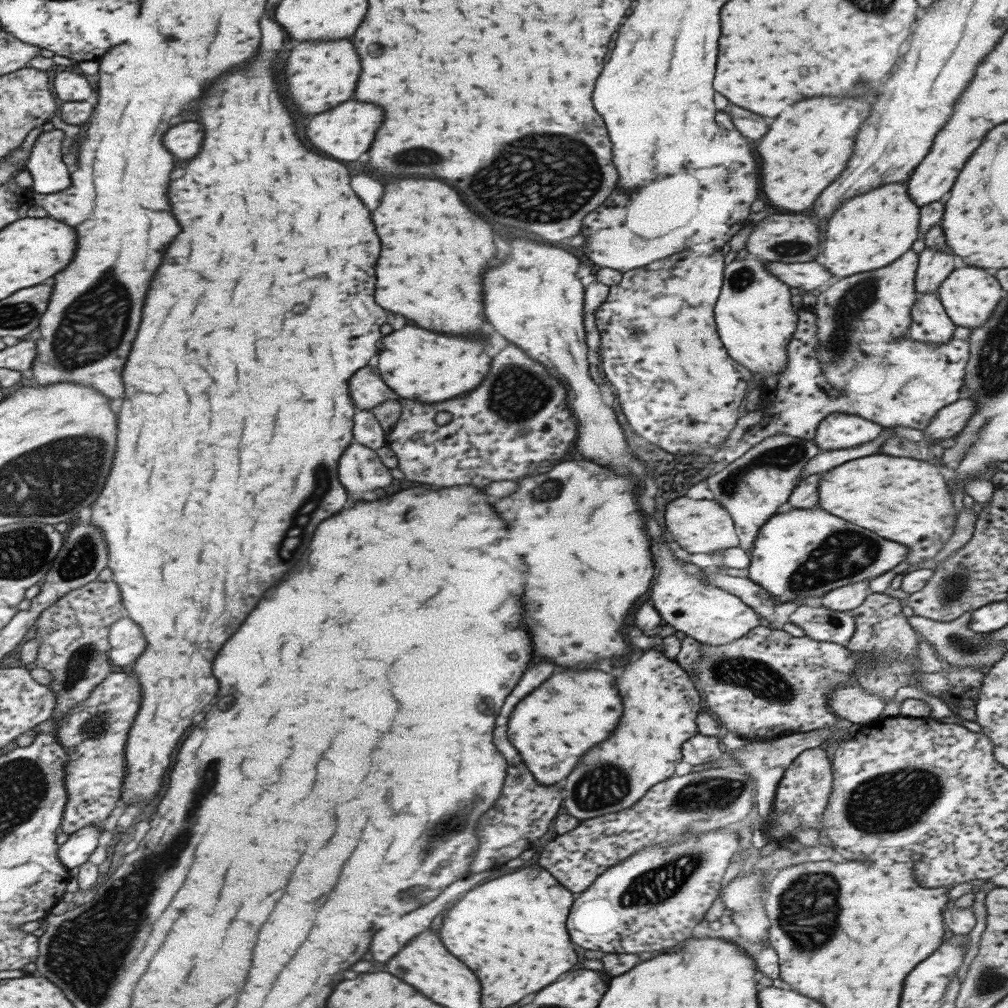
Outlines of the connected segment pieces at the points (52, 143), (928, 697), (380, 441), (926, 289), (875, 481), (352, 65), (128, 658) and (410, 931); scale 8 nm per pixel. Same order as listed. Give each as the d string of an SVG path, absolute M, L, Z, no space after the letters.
M51 130L39 134L31 146L25 170L29 170L29 174L33 176L35 198L61 192L71 182L71 174L67 174L61 162L63 140L65 134L61 130Z
M901 686L899 690L895 690L893 700L891 700L889 704L885 704L883 712L881 712L877 718L879 718L879 720L897 718L897 716L899 716L899 706L901 706L901 702L905 702L907 698L925 702L925 704L931 708L929 718L933 718L933 720L941 720L941 718L947 718L947 716L955 716L955 714L947 708L947 704L945 704L943 700L939 700L937 696L933 696L933 694L929 694L929 692L921 690L921 688L915 688L915 686Z
M357 410L353 416L353 440L369 450L379 450L385 446L385 432L377 422L375 414L369 410Z
M925 248L919 254L919 266L915 272L915 292L919 296L937 294L939 286L953 272L953 256Z
M871 454L865 458L855 458L849 462L843 462L841 466L825 472L819 480L819 502L817 506L825 512L831 512L833 516L839 516L851 524L859 524L861 528L867 528L875 534L879 534L885 540L899 542L903 548L907 548L907 558L903 560L909 566L935 560L935 556L947 546L949 538L955 534L955 510L951 502L951 492L939 474L939 468L913 458L897 458L897 456L883 456L883 454Z
M335 40L335 42L307 42L307 44L297 44L287 60L285 60L285 66L283 66L283 84L289 86L285 90L285 98L287 102L295 108L297 114L319 114L319 112L325 112L341 102L345 102L351 94L353 94L353 88L355 88L355 82L357 82L357 76L359 76L359 60L355 56L355 50L351 46L349 40Z
M119 618L115 624L109 626L109 662L115 668L125 668L133 664L133 660L139 656L139 652L145 646L143 634L135 622L129 618Z
M471 874L465 880L453 882L449 888L445 888L435 900L431 900L429 904L401 916L399 920L395 920L393 924L381 928L379 932L375 932L373 940L371 940L371 956L377 962L387 962L393 954L397 954L411 938L415 938L423 928L427 928L431 924L431 920L449 904L453 902L459 894L471 890L473 886L477 886L483 880L481 874Z

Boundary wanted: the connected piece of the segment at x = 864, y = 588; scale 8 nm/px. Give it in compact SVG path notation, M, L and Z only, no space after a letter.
M859 580L859 582L829 590L827 594L821 596L821 604L823 604L823 608L829 608L833 612L851 612L853 608L861 606L869 594L871 594L869 582Z

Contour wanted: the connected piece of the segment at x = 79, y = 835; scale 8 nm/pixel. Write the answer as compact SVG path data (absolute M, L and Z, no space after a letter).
M89 826L89 828L83 828L75 834L71 834L67 838L67 842L63 842L59 848L57 848L57 858L59 862L71 870L71 868L77 868L81 864L87 862L89 854L97 848L97 838L99 838L101 830L97 826Z

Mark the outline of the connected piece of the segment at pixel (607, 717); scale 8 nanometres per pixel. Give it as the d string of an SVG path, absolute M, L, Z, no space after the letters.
M563 670L561 674L551 674L549 680L539 686L539 690L535 688L535 692L527 694L515 706L513 720L509 716L509 724L507 724L507 738L513 744L513 748L519 752L525 768L533 774L533 778L539 784L551 786L563 780L571 772L571 768L575 768L583 752L587 752L589 748L611 736L619 716L621 716L621 700L617 696L615 682L609 674L603 674L599 670L587 670L587 672Z

